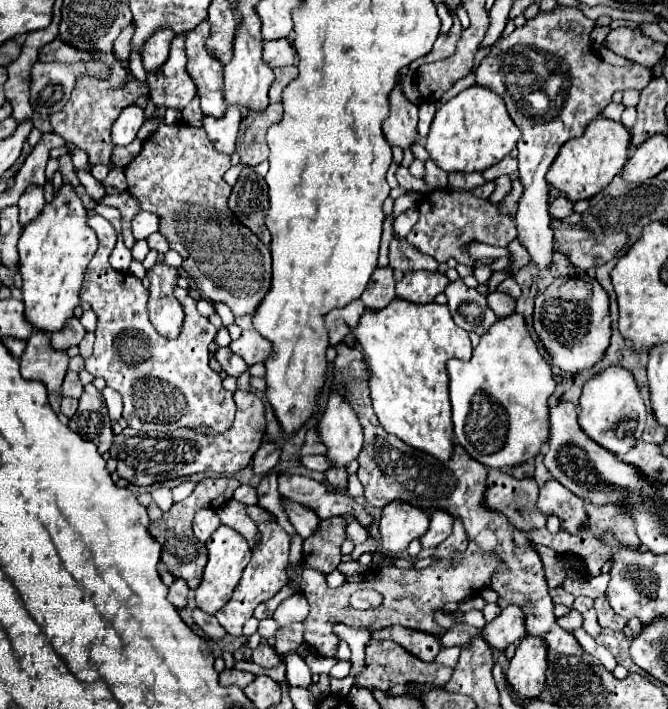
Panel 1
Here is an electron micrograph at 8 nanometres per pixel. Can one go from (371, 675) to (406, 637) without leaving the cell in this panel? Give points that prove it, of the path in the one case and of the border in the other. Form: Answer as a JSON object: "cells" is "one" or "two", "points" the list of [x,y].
{"cells":"two","points":[[371,639],[384,639],[396,642],[396,644],[408,650],[410,654],[420,658],[420,660],[424,660],[424,662],[434,661]]}

